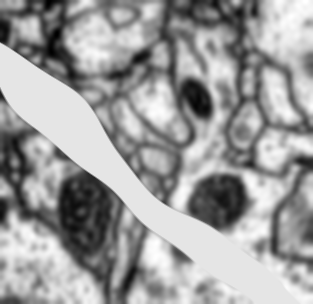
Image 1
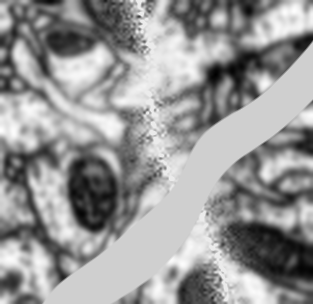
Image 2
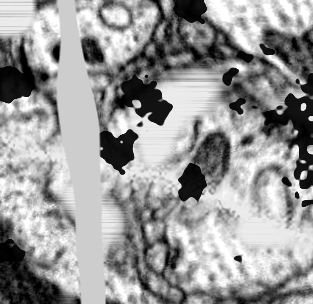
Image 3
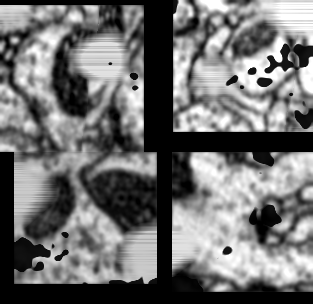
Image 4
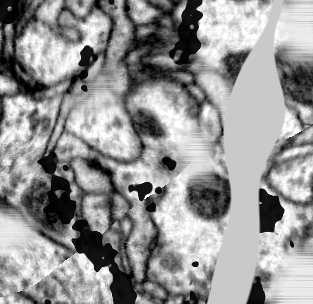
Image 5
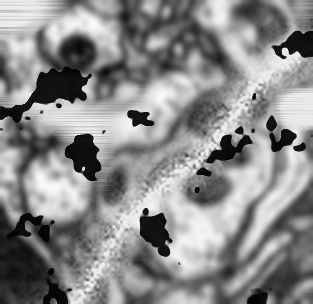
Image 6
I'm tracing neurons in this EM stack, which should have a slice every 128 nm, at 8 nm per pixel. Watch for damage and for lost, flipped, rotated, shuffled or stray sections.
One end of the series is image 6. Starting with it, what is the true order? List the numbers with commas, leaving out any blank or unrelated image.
6, 3, 5, 1, 4, 2

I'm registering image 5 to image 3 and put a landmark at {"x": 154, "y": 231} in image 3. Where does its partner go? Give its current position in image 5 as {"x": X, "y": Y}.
{"x": 135, "y": 218}

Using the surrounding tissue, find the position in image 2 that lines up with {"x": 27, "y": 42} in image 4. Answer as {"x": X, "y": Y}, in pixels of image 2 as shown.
{"x": 37, "y": 165}

